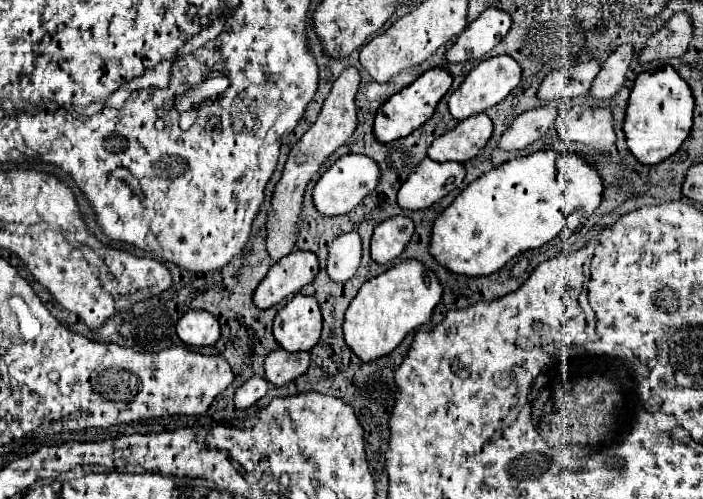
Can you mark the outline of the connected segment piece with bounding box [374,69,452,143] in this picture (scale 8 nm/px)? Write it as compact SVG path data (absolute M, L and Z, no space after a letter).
M428 69L412 85L404 87L400 93L392 95L376 113L376 121L374 121L376 139L380 143L390 143L394 139L402 139L402 137L408 137L410 133L414 133L420 125L424 125L432 117L436 103L450 89L450 85L452 85L452 75L446 69Z

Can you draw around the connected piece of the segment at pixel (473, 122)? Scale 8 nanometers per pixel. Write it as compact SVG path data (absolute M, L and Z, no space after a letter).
M486 113L472 115L460 121L454 129L440 135L428 149L428 157L444 163L456 161L464 163L478 155L478 151L486 145L492 135L492 121Z

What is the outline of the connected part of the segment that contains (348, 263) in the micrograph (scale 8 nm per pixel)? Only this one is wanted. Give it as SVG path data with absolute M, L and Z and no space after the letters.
M356 231L338 235L328 247L328 263L326 263L328 277L336 283L348 281L350 277L354 277L358 269L360 257L362 257L362 241Z

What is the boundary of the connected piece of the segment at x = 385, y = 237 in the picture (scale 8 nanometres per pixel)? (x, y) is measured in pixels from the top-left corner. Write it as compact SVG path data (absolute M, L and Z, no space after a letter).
M402 215L386 219L384 223L376 225L372 235L372 245L370 245L372 259L380 265L390 263L406 249L412 233L414 233L412 219Z

